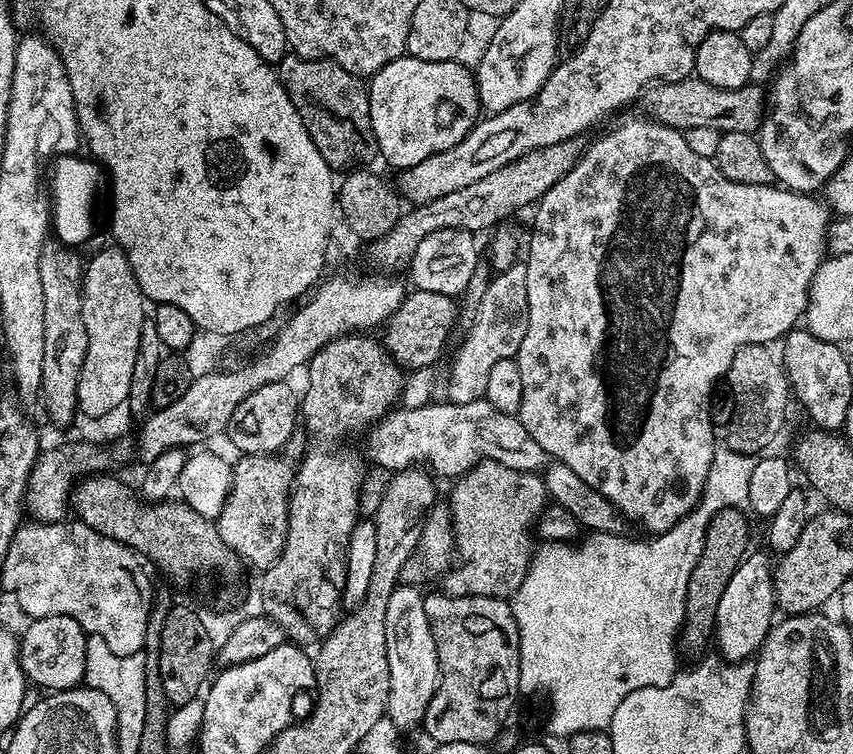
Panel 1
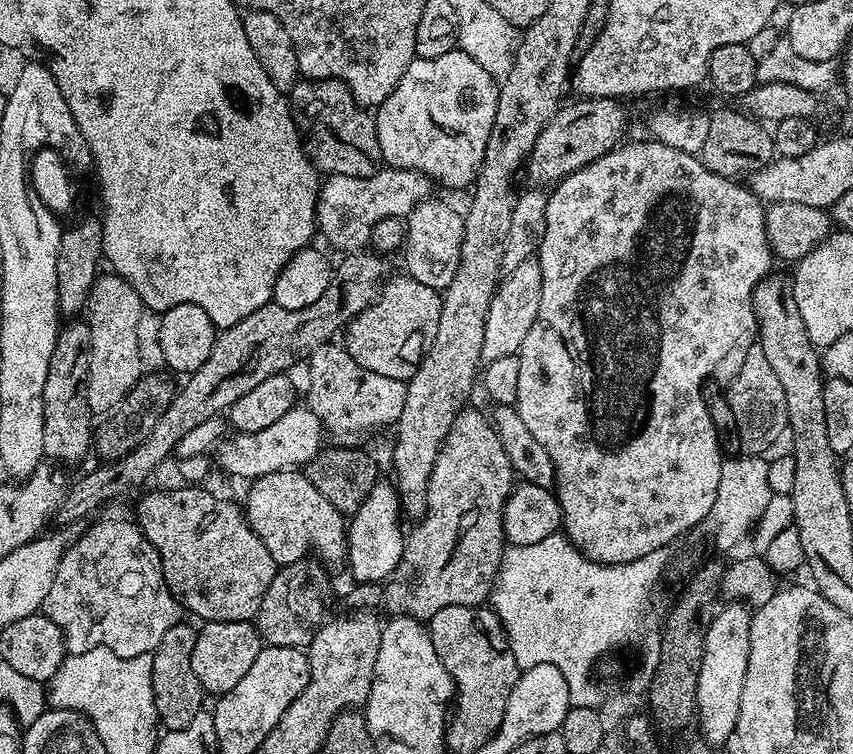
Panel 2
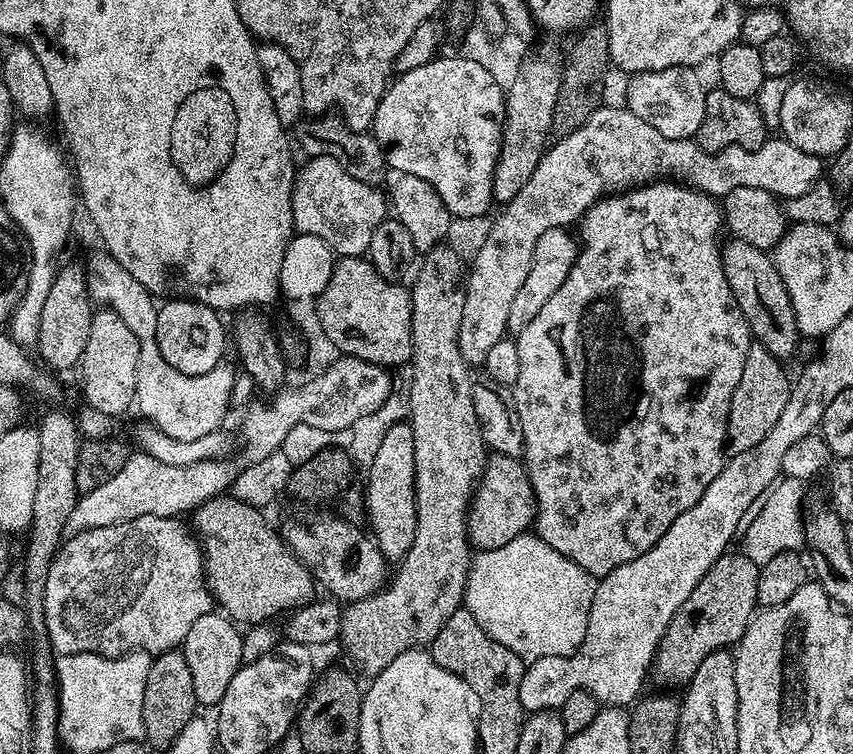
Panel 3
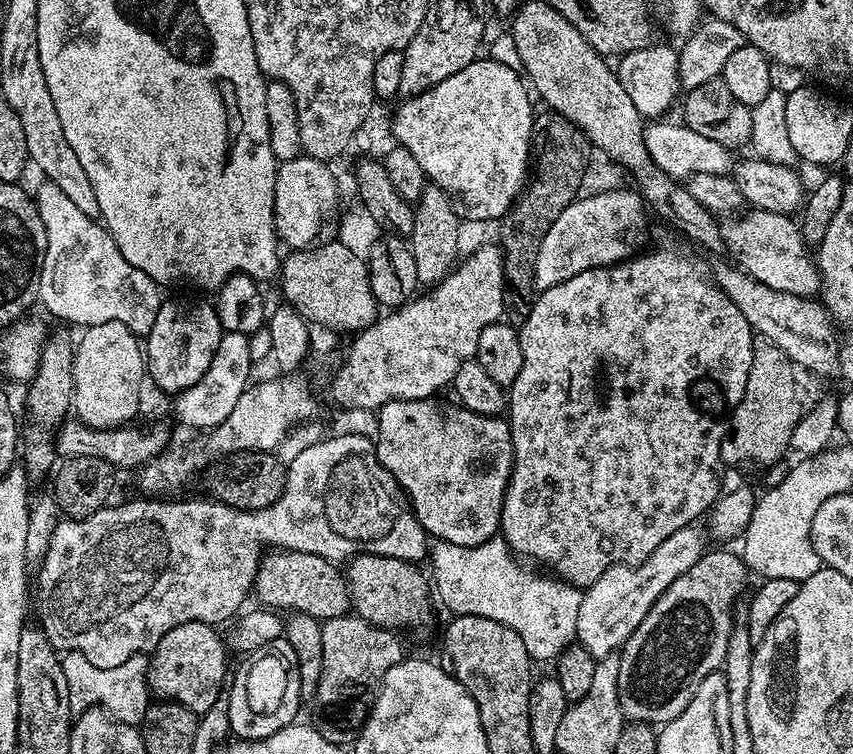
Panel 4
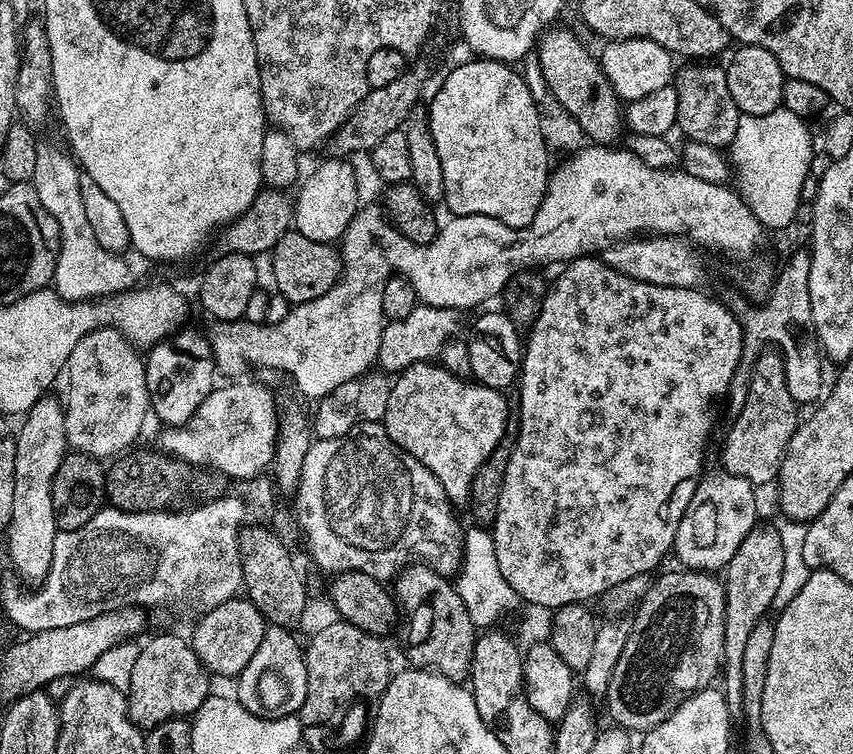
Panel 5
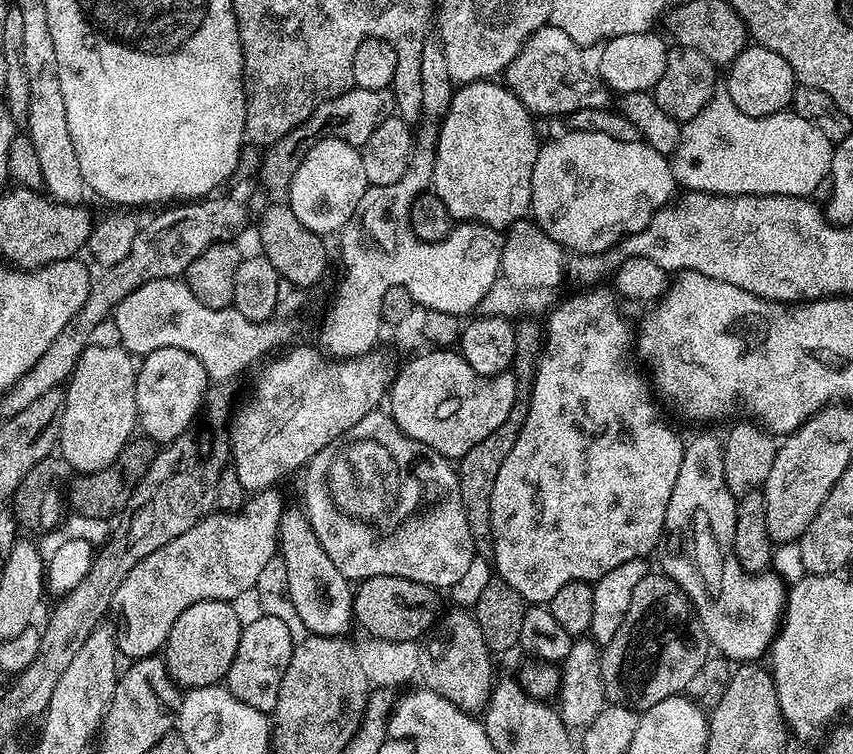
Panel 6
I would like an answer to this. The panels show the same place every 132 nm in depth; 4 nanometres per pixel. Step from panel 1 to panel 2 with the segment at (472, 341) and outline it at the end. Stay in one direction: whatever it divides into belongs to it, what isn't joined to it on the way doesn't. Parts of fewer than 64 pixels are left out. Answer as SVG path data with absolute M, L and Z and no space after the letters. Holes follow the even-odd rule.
M536 256L526 258L514 270L504 272L496 293L490 302L490 310L486 310L486 334L482 334L481 361L484 364L494 362L494 358L506 358L519 353L522 342L526 342L526 334L530 334L530 326L534 326L534 318L538 318L538 301L542 298L542 266Z

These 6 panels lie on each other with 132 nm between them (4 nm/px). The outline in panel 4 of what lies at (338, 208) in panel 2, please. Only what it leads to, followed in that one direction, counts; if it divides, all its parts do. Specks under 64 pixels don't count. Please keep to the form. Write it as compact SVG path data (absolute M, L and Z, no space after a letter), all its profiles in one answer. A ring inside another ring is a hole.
M298 155L292 161L281 163L276 170L274 190L274 226L277 237L288 250L299 250L317 243L316 235L328 220L342 197L337 184L337 173L331 172L325 161L313 156ZM285 244L285 245L284 245Z

